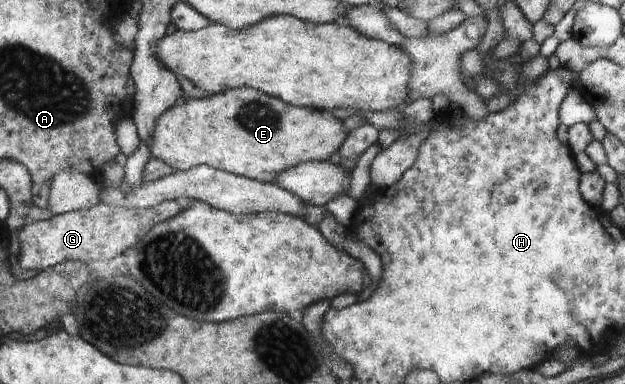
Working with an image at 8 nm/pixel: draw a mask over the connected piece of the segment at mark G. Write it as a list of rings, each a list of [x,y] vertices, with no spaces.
[[[175,199],[149,208],[118,207],[101,202],[88,209],[53,215],[49,220],[29,219],[18,234],[20,240],[18,259],[23,268],[33,268],[40,272],[65,261],[107,262],[139,243],[141,237],[156,224],[180,215],[190,202],[189,199]]]

